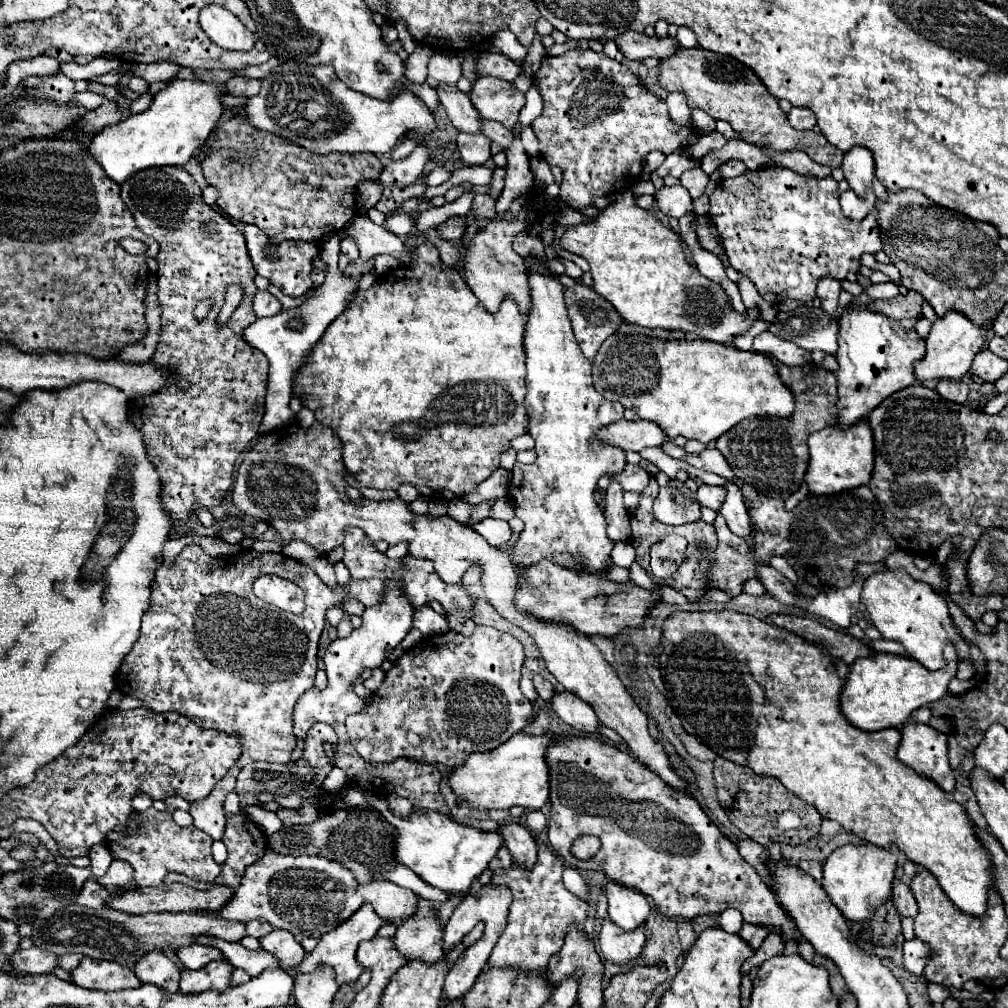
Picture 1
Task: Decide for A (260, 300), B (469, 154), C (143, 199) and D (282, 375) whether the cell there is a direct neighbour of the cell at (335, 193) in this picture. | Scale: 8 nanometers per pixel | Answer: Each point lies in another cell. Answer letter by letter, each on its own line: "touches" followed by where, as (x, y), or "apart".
A: apart
B: apart
C: touches (222, 213)
D: touches (327, 236)

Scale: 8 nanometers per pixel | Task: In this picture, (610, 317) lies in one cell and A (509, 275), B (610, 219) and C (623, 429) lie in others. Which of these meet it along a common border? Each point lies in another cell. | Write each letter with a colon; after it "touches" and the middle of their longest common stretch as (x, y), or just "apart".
A: apart
B: touches (609, 303)
C: apart

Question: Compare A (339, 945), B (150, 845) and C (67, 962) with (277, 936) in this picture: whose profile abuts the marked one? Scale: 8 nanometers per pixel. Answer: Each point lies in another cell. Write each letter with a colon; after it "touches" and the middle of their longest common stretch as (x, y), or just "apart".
A: touches (297, 964)
B: apart
C: apart

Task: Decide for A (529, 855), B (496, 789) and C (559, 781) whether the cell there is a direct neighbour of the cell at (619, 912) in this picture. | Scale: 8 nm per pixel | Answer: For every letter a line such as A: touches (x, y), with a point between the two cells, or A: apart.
A: apart
B: apart
C: touches (634, 888)

